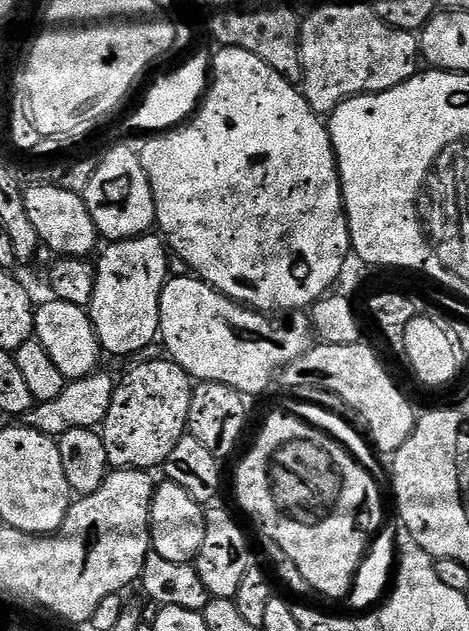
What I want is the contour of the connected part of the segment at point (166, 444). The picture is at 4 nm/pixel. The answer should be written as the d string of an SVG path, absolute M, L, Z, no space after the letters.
M169 358L146 360L143 364L136 365L123 380L119 379L112 394L112 406L108 406L108 414L100 429L111 469L161 469L165 465L168 454L172 454L176 442L180 442L180 438L187 435L186 423L188 422L191 391L192 377Z

